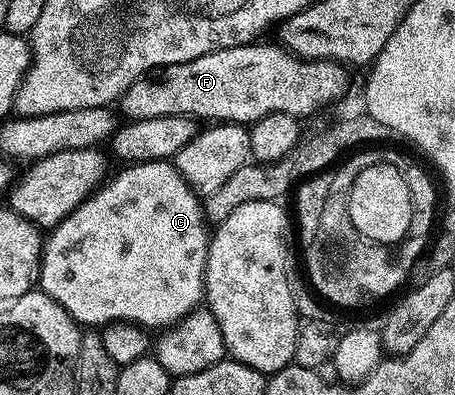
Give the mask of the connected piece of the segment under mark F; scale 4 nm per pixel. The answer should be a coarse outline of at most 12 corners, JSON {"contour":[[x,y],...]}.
{"contour":[[280,44],[216,49],[140,77],[122,118],[306,119],[344,68]]}

